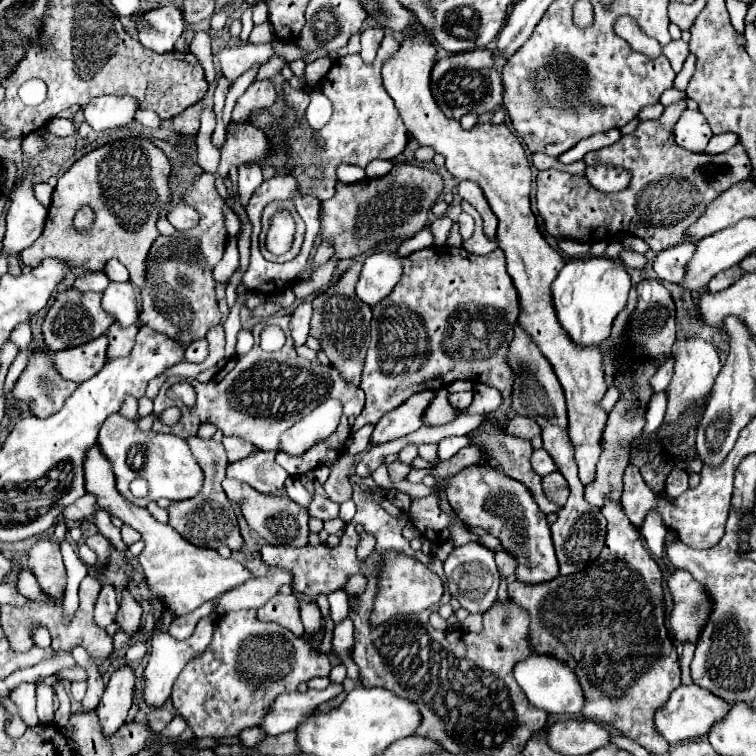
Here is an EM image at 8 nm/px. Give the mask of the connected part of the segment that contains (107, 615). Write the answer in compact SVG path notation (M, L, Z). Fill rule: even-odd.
M106 584L106 586L102 586L100 596L96 600L96 610L94 610L96 624L100 628L106 628L108 624L112 624L116 610L118 610L118 592L112 584Z

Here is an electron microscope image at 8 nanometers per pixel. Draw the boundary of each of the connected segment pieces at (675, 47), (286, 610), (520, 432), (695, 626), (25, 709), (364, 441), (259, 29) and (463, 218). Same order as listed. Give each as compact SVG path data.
M672 40L668 46L662 48L662 54L670 60L670 66L672 70L678 74L682 70L682 64L688 56L688 44L682 42L682 40Z
M276 594L258 610L258 618L278 622L280 626L296 632L296 636L304 634L304 626L300 620L300 612L298 612L298 604L296 604L294 594L290 594L290 596Z
M514 416L508 426L506 426L506 432L510 436L516 436L516 438L522 438L522 440L532 440L536 436L540 436L540 426L528 418L528 416Z
M676 570L668 578L670 594L674 600L674 610L670 618L670 636L676 642L692 640L696 642L700 630L704 628L710 612L710 600L696 580L684 572Z
M21 683L13 689L9 697L19 708L19 713L23 718L24 724L32 728L32 724L38 724L36 716L36 684Z
M366 424L366 426L362 426L358 432L354 432L354 434L346 440L346 454L358 456L358 454L366 452L366 450L370 448L370 436L372 436L372 430L374 430L374 426Z
M269 21L255 25L250 36L249 42L252 44L267 43L275 40L274 30Z
M461 212L458 218L458 224L462 238L464 238L464 240L468 240L468 238L472 236L472 232L470 232L470 230L472 230L472 224L474 224L474 222L472 222L472 218L470 218L469 214Z

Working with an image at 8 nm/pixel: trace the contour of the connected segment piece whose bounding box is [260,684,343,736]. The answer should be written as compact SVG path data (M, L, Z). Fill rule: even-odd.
M330 684L326 690L308 690L304 694L300 692L290 692L284 696L278 696L260 724L260 728L268 736L276 736L282 732L296 730L298 724L302 724L314 710L332 698L336 698L343 691L342 684Z

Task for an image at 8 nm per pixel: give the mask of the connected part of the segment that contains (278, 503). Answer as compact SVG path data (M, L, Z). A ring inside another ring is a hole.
M224 480L222 488L228 496L230 502L238 504L242 516L250 524L250 528L266 542L272 546L294 546L302 548L308 544L308 514L304 508L300 508L296 502L292 502L288 496L272 496L272 494L262 494L254 490L252 486L238 482L238 480Z

